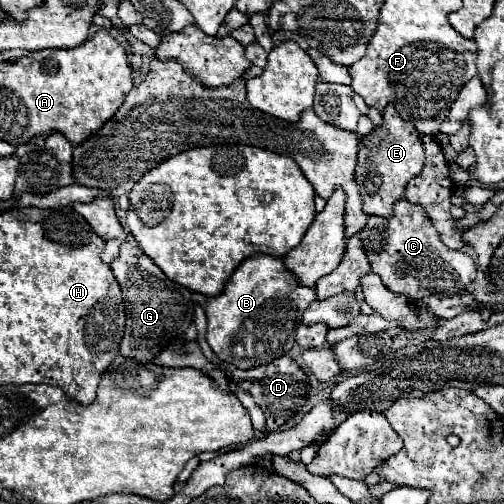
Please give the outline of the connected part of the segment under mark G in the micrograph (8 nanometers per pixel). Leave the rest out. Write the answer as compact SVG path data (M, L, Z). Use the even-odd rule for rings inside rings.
M128 240L128 244L122 244L120 256L110 264L124 300L126 310L126 328L120 342L118 354L124 358L134 358L138 362L152 362L162 348L168 344L168 340L182 336L188 326L194 320L194 292L168 280L164 272L140 252L136 240Z

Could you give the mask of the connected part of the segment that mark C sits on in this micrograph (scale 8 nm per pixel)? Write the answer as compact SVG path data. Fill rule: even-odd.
M406 200L396 202L392 218L378 220L378 216L370 216L364 232L358 236L364 240L364 248L368 248L372 272L378 274L382 284L394 294L404 294L412 300L428 296L460 296L476 278L474 258L468 252L446 248L440 236L436 236L436 228L432 228L428 216L424 216L424 210Z

